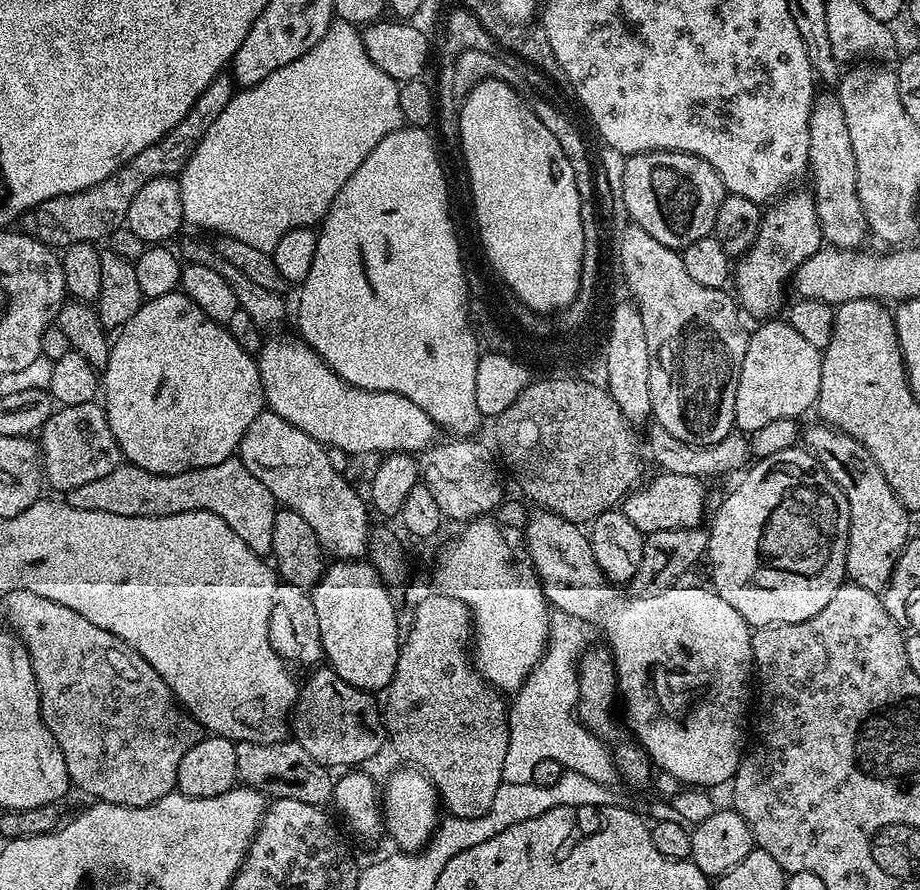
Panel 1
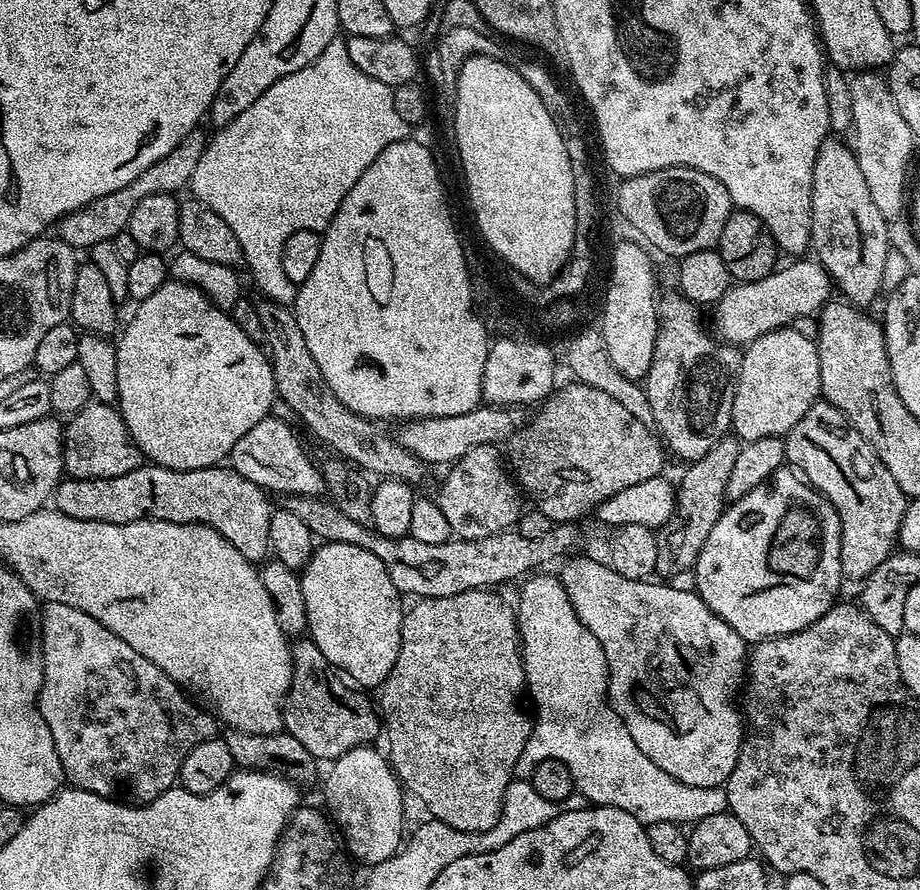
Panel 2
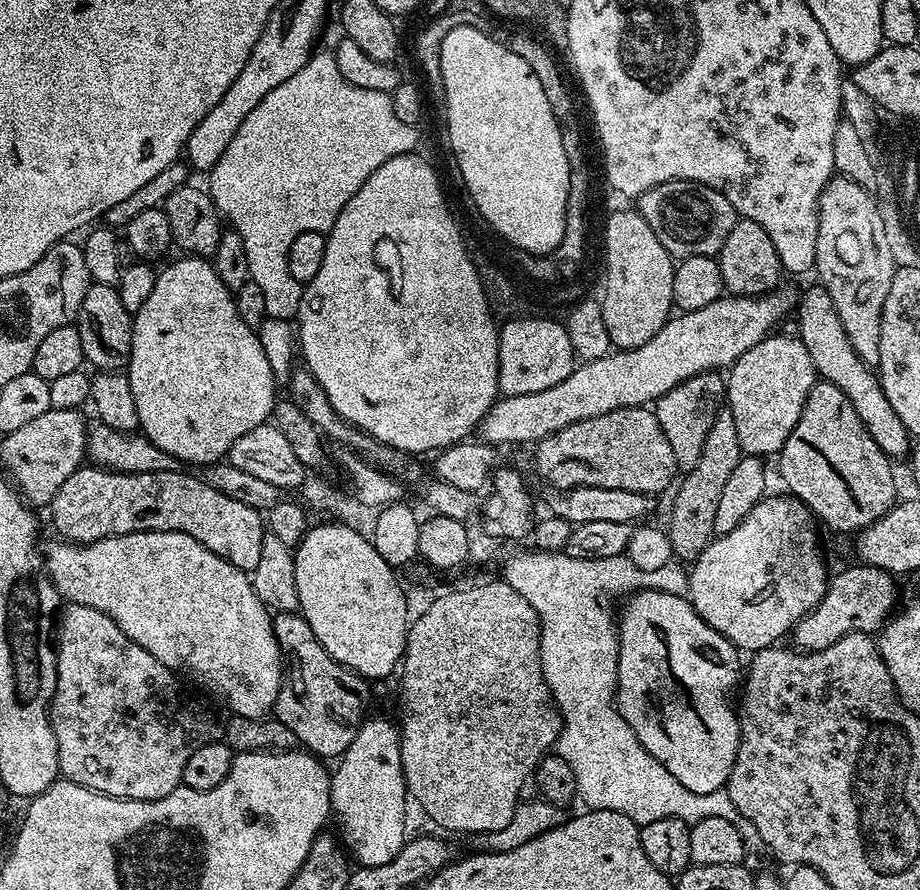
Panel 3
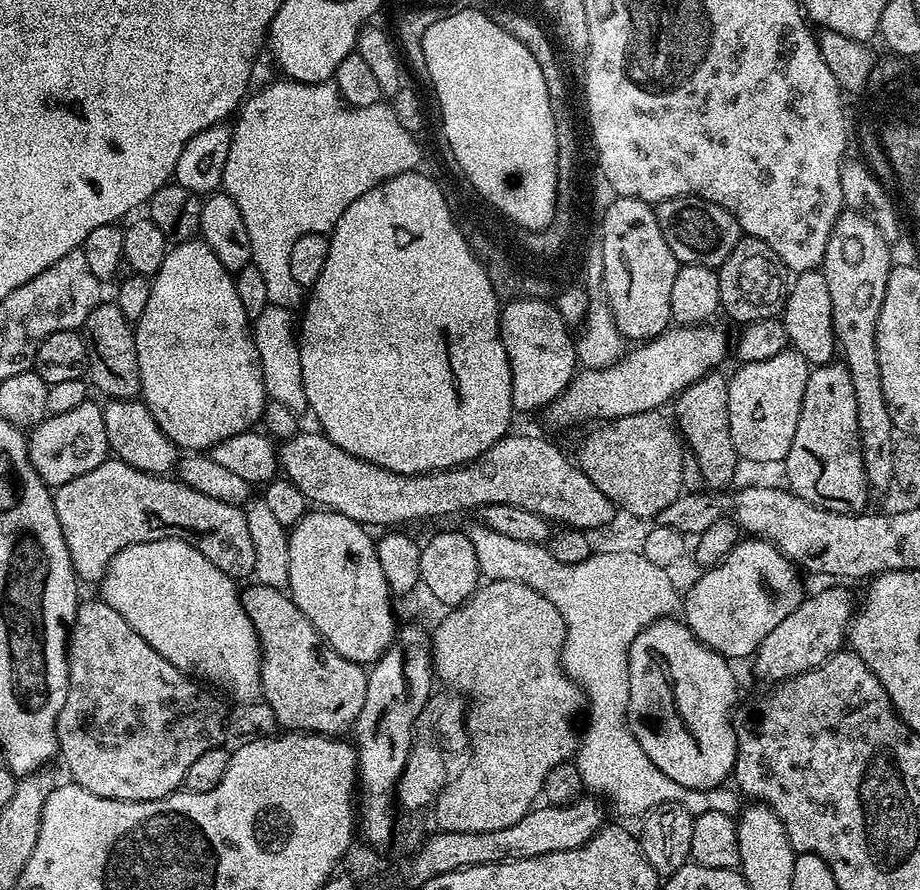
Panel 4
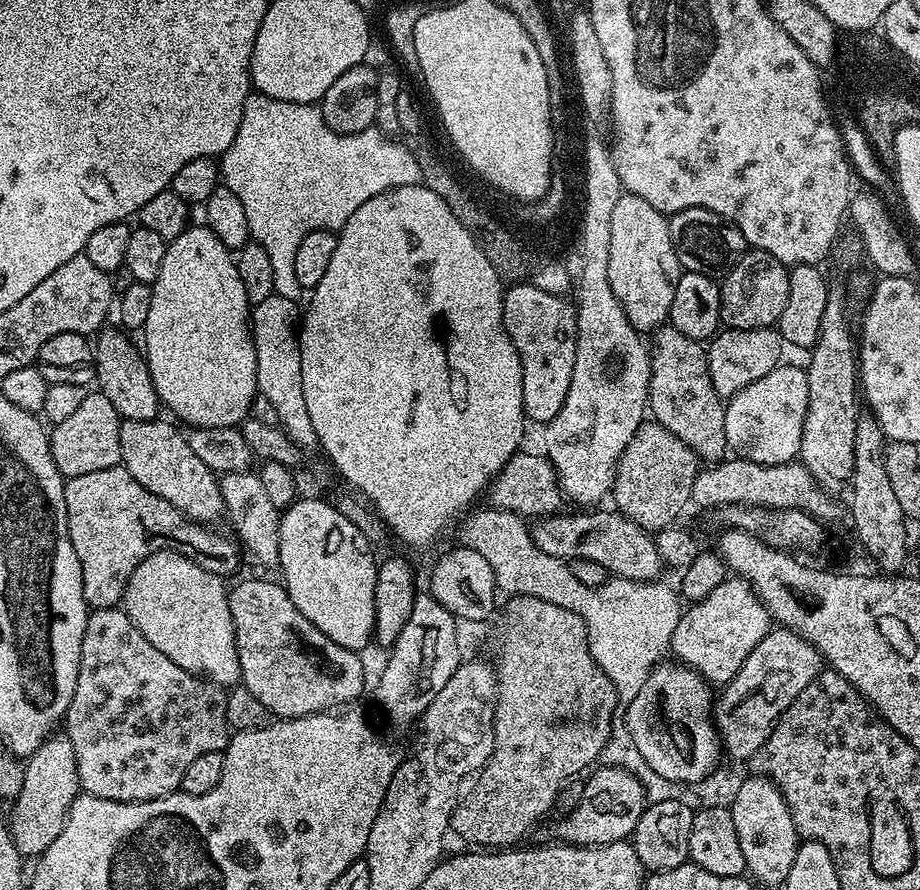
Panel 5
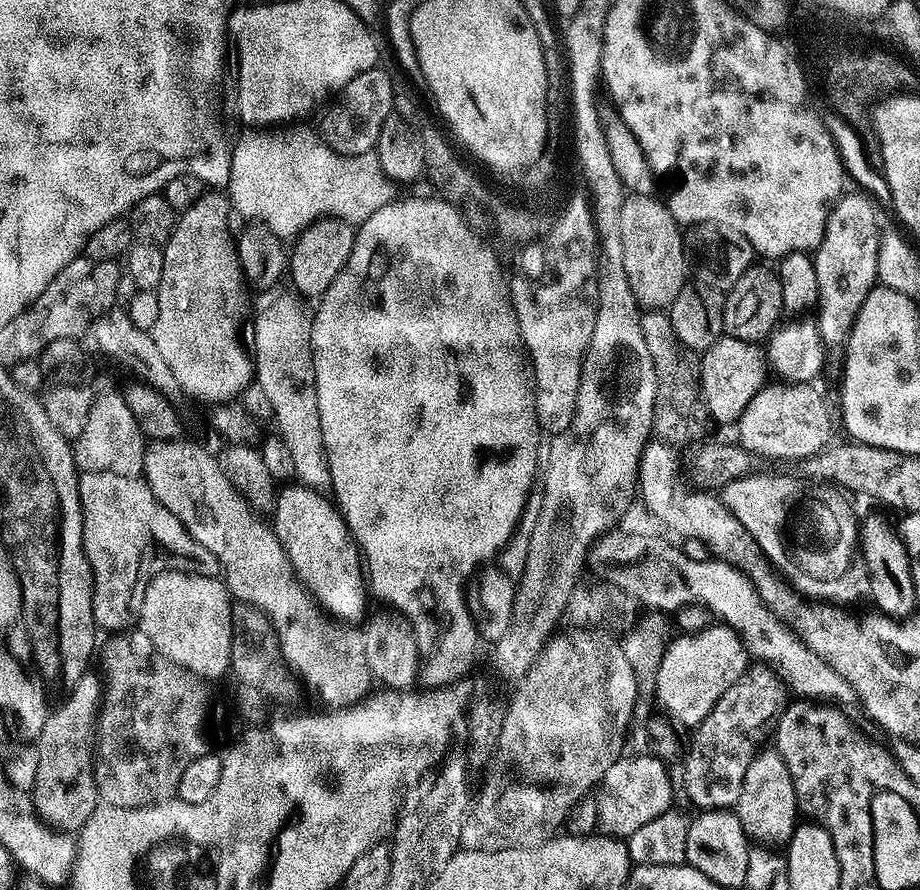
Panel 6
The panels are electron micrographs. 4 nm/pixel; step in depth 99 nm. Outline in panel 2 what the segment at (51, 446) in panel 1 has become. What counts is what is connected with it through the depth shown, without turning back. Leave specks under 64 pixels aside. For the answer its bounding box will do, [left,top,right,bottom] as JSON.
[64,402,145,480]

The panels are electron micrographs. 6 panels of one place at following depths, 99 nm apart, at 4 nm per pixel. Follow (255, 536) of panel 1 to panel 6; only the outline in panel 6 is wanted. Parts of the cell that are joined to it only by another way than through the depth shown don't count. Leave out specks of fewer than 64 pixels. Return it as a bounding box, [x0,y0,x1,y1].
[78,472,221,630]

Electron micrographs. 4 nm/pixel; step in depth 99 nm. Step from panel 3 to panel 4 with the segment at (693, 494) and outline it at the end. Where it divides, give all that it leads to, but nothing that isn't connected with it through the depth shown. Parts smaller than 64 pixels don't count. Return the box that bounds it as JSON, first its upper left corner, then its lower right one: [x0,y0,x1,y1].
[674,370,738,490]

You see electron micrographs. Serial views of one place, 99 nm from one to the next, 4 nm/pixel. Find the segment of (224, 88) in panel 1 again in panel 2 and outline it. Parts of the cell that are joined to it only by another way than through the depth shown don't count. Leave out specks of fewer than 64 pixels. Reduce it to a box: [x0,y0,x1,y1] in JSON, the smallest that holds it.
[58,130,206,250]

